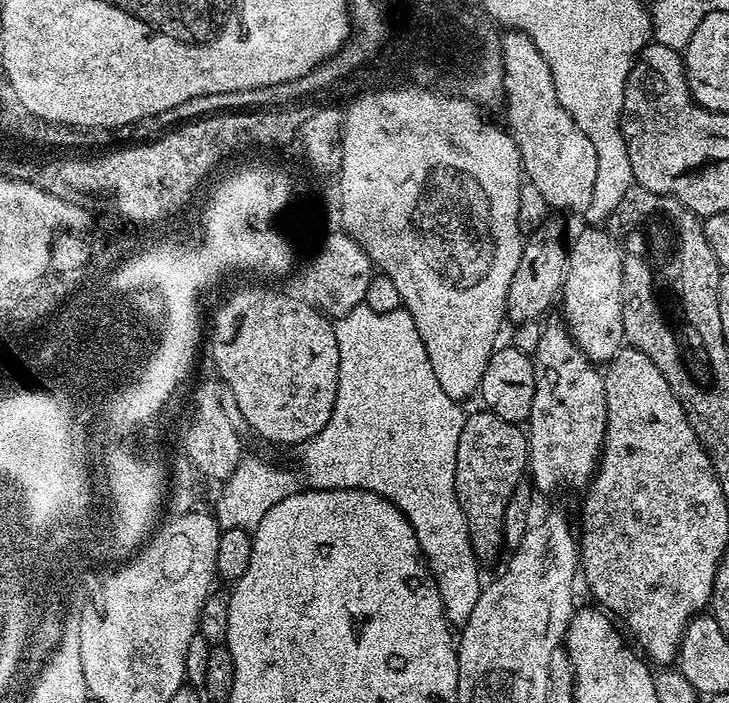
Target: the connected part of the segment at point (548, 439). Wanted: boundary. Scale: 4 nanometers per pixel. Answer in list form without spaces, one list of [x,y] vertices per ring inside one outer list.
[[[556,320],[541,327],[538,350],[531,357],[534,394],[526,421],[526,472],[529,477],[532,475],[530,483],[537,493],[556,492],[564,486],[583,489],[600,463],[606,430],[606,394],[601,369],[573,342],[567,327]]]

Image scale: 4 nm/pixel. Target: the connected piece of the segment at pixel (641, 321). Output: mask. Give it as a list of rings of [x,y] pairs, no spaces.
[[[625,255],[622,266],[622,330],[627,347],[642,350],[658,370],[662,370],[662,378],[670,382],[670,390],[678,398],[680,404],[700,404],[704,400],[704,386],[692,381],[690,373],[684,369],[684,360],[678,356],[677,352],[670,348],[676,342],[676,336],[672,333],[670,325],[664,321],[664,316],[660,313],[660,304],[656,301],[658,292],[657,281],[648,284],[648,268],[645,264],[640,264],[640,260]]]

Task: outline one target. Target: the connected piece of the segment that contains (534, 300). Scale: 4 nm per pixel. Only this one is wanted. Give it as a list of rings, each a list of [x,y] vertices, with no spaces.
[[[548,218],[544,223],[527,233],[524,240],[524,249],[518,258],[518,270],[514,270],[514,274],[510,278],[510,290],[508,291],[508,307],[506,316],[513,325],[522,322],[530,322],[531,320],[539,321],[540,315],[551,306],[557,303],[558,297],[561,295],[564,286],[564,271],[568,268],[568,248],[566,240],[564,244],[564,228],[558,221]]]

